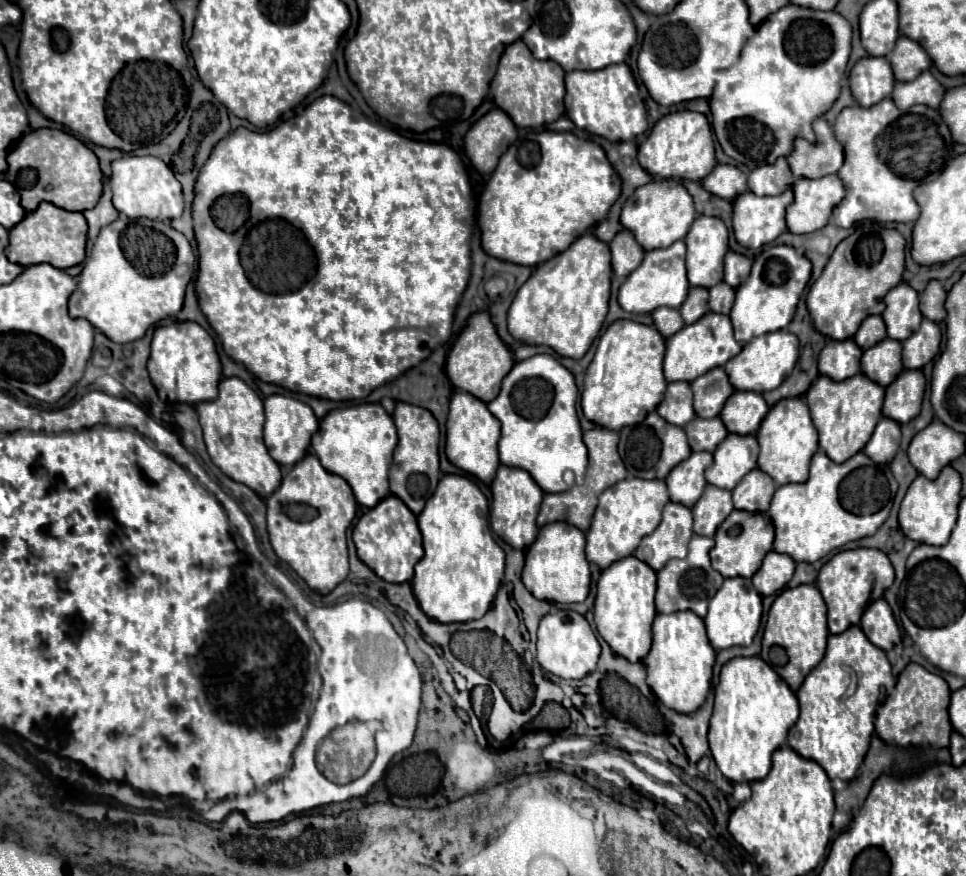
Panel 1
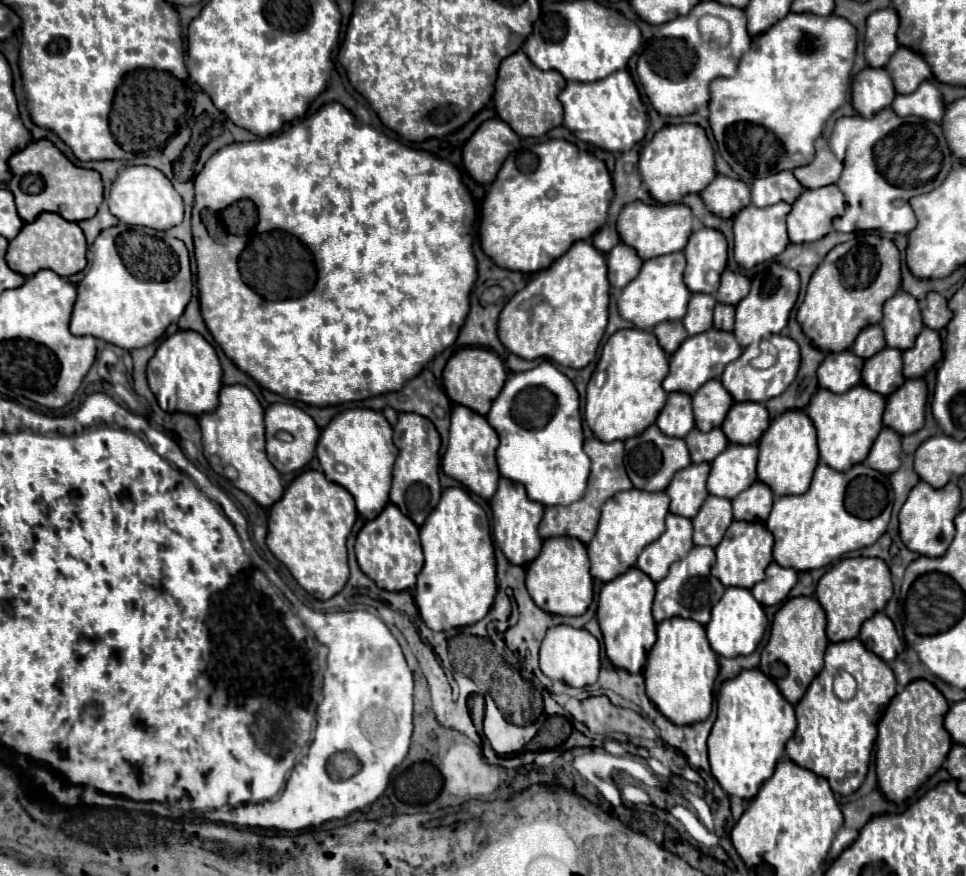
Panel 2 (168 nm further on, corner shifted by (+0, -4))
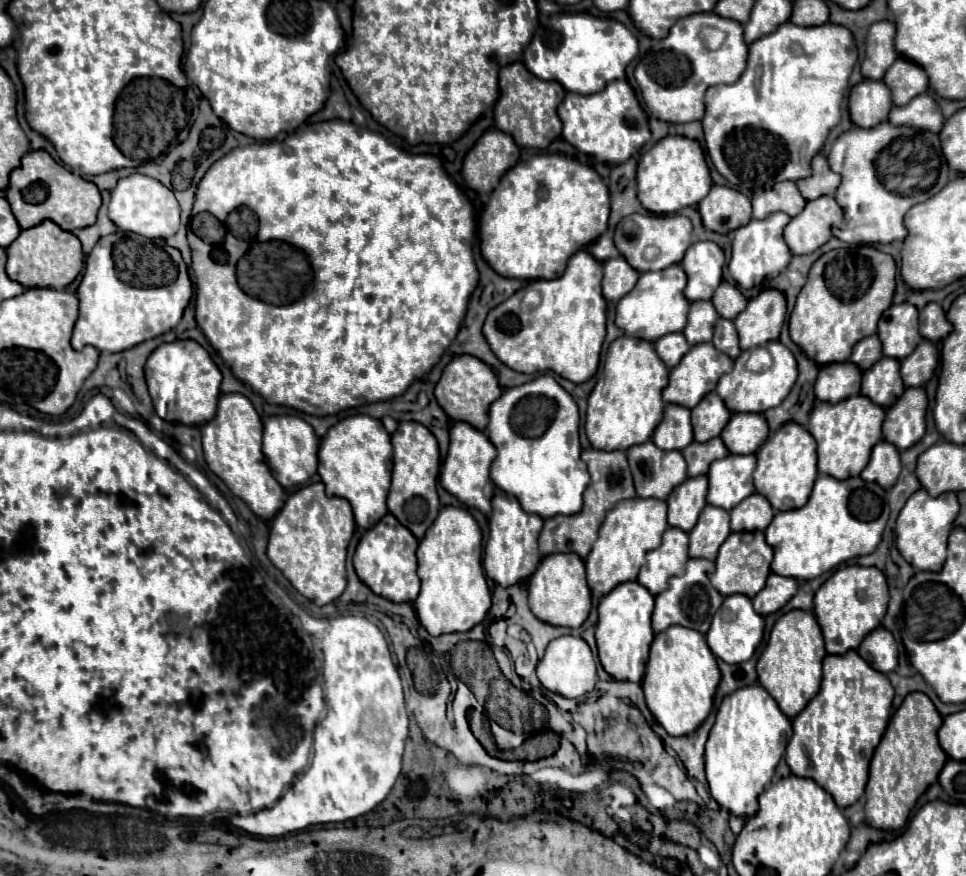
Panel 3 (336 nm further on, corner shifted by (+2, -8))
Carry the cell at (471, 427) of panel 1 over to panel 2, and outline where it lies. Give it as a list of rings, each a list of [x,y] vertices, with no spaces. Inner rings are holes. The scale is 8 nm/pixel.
[[[454,406],[452,410],[452,424],[450,424],[450,440],[448,450],[442,458],[442,470],[446,476],[464,484],[470,492],[480,494],[480,498],[492,498],[498,486],[498,466],[496,466],[496,448],[498,448],[498,434],[486,422],[484,416],[472,412],[466,406]]]

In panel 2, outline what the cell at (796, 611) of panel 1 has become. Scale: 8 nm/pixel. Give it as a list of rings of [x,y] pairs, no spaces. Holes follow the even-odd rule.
[[[806,596],[790,598],[774,616],[768,644],[762,650],[760,670],[776,682],[778,690],[782,690],[782,696],[790,704],[796,704],[802,698],[802,694],[806,694],[810,682],[824,666],[824,652],[828,648],[828,638],[824,628],[826,628],[826,614],[822,606],[814,598]]]

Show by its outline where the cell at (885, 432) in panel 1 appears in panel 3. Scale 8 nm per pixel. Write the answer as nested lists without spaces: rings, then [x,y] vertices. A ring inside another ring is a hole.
[[[880,440],[870,456],[868,466],[862,470],[866,482],[880,482],[880,486],[890,488],[900,474],[900,452],[886,440]]]

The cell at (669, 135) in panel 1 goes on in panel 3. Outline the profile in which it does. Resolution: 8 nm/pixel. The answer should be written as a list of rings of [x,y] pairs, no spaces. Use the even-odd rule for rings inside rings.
[[[666,136],[658,140],[638,162],[638,200],[654,214],[672,214],[686,206],[696,206],[710,188],[712,178],[698,140],[686,136]]]

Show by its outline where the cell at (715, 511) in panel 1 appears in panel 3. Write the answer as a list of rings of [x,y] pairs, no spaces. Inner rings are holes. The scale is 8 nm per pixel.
[[[706,504],[696,526],[690,530],[690,558],[714,560],[730,532],[730,514],[724,508]]]

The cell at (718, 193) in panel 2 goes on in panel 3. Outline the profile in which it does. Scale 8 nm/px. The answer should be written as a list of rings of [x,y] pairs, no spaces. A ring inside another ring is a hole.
[[[716,184],[698,204],[698,212],[704,226],[720,234],[728,234],[752,218],[750,200],[742,192]]]

